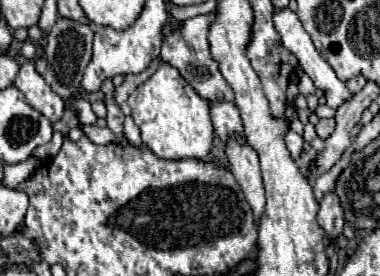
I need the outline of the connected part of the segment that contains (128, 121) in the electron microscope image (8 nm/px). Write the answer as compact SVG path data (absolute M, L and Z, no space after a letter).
M126 116L124 121L123 132L128 142L135 147L142 147L141 135L140 132L138 132L138 126L136 126L132 117Z

